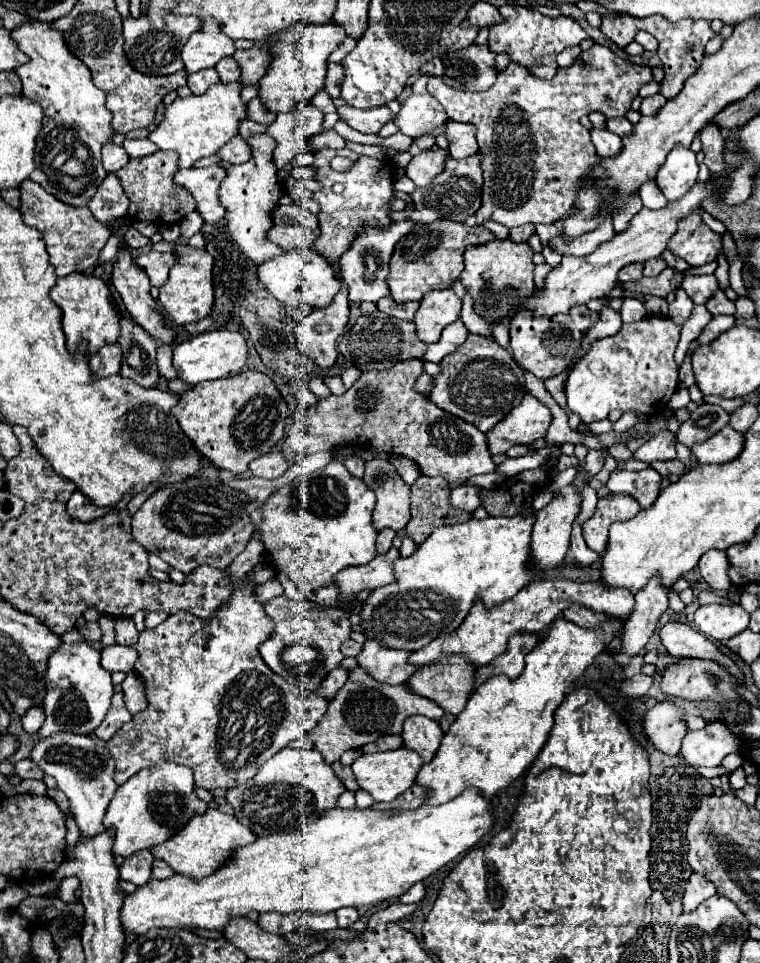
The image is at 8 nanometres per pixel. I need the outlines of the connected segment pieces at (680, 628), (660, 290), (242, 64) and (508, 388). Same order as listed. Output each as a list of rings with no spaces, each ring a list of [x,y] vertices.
[[[669,621],[659,629],[659,637],[661,637],[661,643],[671,657],[713,659],[713,661],[725,665],[743,683],[743,673],[739,671],[739,667],[729,657],[725,657],[715,647],[713,641],[709,641],[703,633],[695,631],[693,627],[685,625],[685,623],[679,623],[679,621]]]
[[[667,267],[665,271],[661,271],[655,277],[641,277],[635,283],[623,283],[623,289],[625,291],[645,293],[645,295],[667,297],[671,291],[675,291],[677,287],[681,287],[683,279],[685,279],[685,271],[675,271],[675,269]]]
[[[261,47],[235,51],[233,59],[239,63],[239,69],[241,69],[241,77],[239,77],[239,85],[241,87],[257,85],[259,79],[265,75],[267,65],[269,65],[269,55]]]
[[[469,333],[457,353],[443,357],[441,375],[433,381],[435,387],[429,399],[483,433],[493,429],[525,395],[525,371],[515,363],[513,355],[493,337],[477,333]]]

